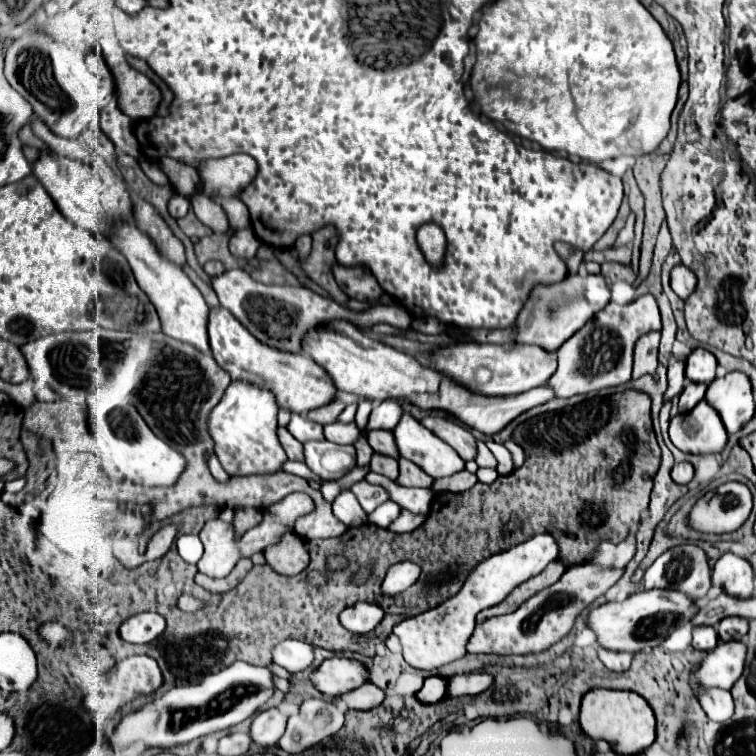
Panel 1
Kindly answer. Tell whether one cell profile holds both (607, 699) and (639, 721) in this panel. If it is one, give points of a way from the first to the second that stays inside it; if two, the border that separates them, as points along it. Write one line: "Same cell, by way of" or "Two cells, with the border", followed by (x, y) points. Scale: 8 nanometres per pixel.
Same cell, by way of (622, 717)

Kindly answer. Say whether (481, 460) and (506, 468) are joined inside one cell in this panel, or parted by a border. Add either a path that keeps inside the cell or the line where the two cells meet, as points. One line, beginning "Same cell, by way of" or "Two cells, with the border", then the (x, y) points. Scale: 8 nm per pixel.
Two cells, with the border (486, 443), (486, 446), (490, 449), (490, 452), (492, 452), (494, 458), (496, 458), (497, 460), (497, 466), (495, 467)

